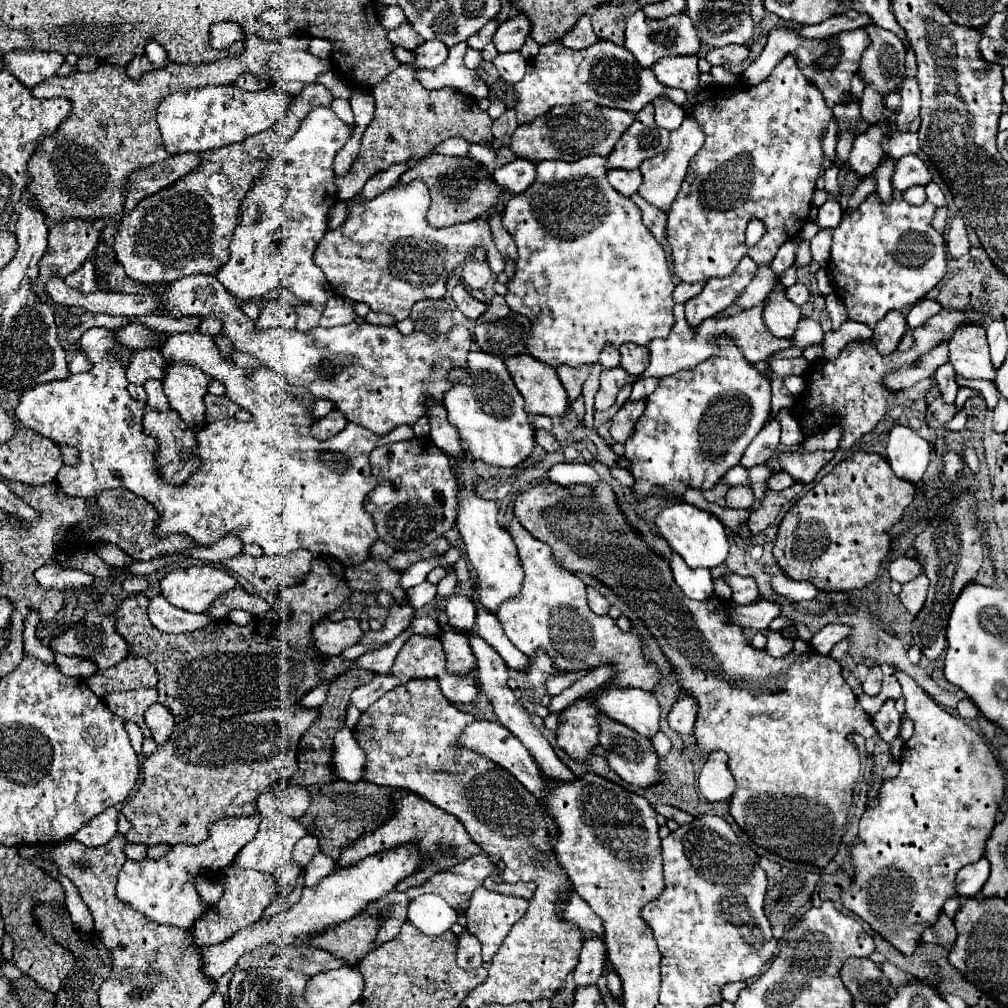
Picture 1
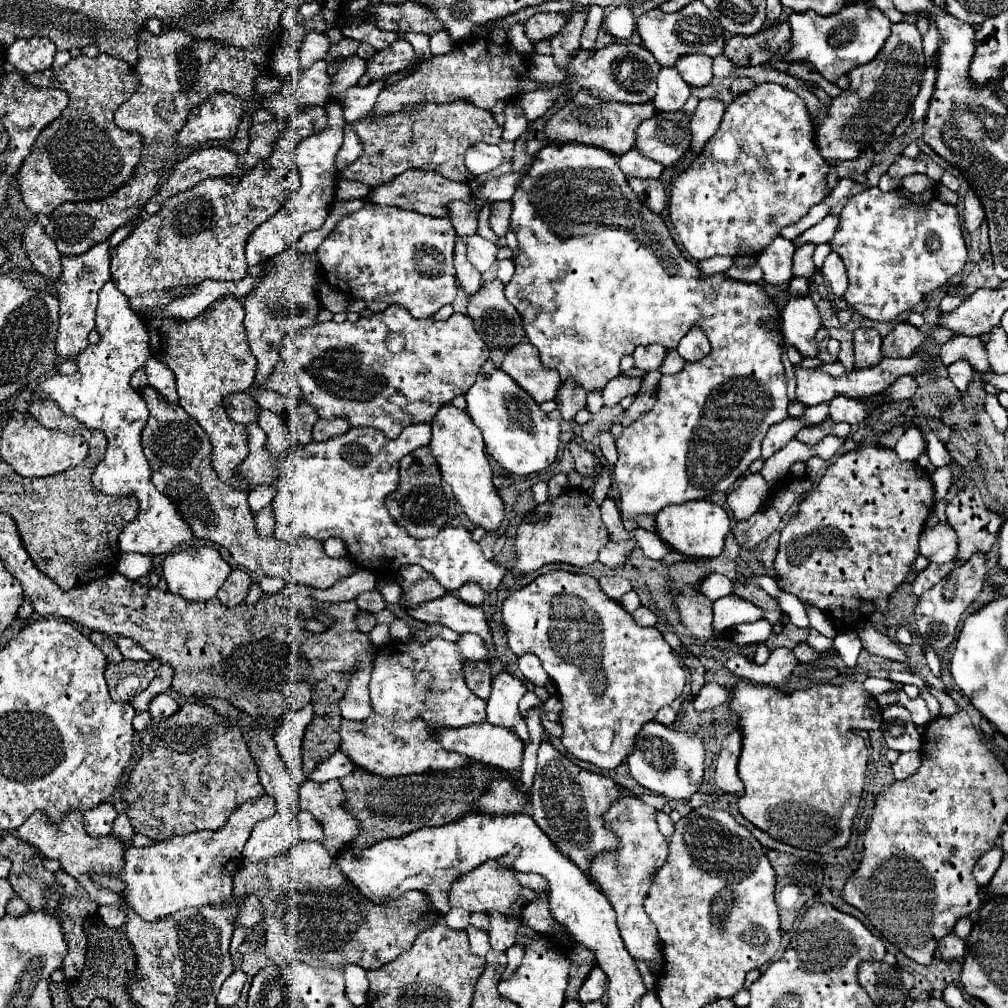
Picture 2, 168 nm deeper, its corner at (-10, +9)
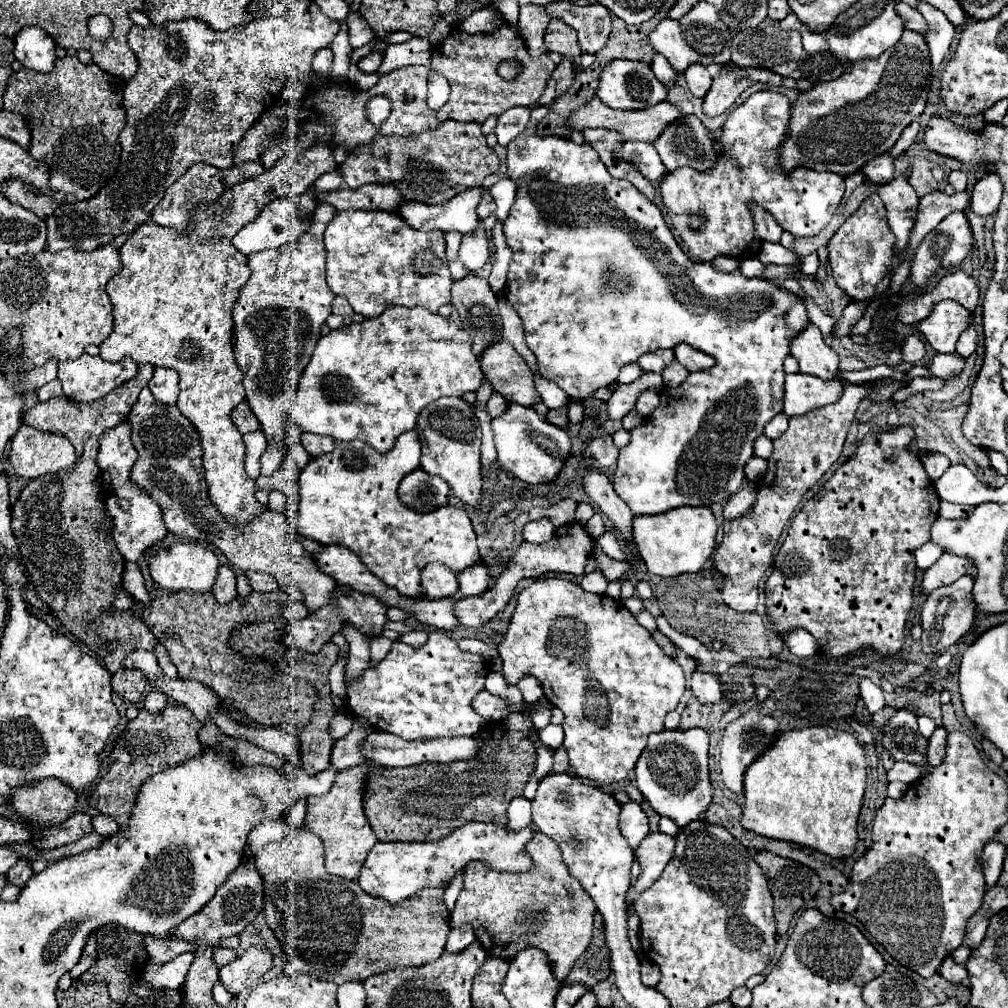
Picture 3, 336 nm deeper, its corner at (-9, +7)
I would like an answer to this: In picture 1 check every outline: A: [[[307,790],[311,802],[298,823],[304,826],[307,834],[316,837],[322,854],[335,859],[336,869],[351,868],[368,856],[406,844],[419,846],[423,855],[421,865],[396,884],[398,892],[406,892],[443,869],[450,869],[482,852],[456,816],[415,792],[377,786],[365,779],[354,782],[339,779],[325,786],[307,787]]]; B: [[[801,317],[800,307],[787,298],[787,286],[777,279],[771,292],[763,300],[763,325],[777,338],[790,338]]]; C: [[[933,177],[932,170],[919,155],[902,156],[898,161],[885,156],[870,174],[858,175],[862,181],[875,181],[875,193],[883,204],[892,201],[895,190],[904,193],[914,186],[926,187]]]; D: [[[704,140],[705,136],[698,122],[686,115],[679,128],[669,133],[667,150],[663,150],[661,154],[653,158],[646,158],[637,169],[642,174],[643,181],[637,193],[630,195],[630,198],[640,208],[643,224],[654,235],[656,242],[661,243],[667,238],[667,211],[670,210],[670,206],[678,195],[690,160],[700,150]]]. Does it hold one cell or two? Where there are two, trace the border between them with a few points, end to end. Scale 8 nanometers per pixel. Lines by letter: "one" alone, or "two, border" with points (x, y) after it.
A: two, border (391, 789), (390, 815), (374, 829), (348, 843), (336, 859)
B: one
C: two, border (895, 161), (895, 168), (891, 178), (891, 185), (895, 189)
D: two, border (636, 193), (639, 193), (658, 209), (666, 212)

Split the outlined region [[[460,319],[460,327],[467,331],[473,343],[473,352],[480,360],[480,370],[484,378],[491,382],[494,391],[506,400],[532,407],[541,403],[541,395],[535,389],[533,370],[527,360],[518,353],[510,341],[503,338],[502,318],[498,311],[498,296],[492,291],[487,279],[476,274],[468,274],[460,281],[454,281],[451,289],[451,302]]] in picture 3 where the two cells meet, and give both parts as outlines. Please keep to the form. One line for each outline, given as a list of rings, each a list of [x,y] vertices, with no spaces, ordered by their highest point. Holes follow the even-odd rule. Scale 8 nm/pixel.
[[[468,274],[460,281],[454,281],[451,289],[451,302],[460,319],[460,327],[467,331],[473,343],[473,352],[480,360],[483,352],[503,338],[502,318],[498,311],[498,296],[492,291],[487,279],[476,274]]]
[[[505,338],[492,343],[480,359],[480,370],[491,382],[494,391],[506,400],[532,407],[541,403],[541,395],[535,389],[533,370],[527,360]]]

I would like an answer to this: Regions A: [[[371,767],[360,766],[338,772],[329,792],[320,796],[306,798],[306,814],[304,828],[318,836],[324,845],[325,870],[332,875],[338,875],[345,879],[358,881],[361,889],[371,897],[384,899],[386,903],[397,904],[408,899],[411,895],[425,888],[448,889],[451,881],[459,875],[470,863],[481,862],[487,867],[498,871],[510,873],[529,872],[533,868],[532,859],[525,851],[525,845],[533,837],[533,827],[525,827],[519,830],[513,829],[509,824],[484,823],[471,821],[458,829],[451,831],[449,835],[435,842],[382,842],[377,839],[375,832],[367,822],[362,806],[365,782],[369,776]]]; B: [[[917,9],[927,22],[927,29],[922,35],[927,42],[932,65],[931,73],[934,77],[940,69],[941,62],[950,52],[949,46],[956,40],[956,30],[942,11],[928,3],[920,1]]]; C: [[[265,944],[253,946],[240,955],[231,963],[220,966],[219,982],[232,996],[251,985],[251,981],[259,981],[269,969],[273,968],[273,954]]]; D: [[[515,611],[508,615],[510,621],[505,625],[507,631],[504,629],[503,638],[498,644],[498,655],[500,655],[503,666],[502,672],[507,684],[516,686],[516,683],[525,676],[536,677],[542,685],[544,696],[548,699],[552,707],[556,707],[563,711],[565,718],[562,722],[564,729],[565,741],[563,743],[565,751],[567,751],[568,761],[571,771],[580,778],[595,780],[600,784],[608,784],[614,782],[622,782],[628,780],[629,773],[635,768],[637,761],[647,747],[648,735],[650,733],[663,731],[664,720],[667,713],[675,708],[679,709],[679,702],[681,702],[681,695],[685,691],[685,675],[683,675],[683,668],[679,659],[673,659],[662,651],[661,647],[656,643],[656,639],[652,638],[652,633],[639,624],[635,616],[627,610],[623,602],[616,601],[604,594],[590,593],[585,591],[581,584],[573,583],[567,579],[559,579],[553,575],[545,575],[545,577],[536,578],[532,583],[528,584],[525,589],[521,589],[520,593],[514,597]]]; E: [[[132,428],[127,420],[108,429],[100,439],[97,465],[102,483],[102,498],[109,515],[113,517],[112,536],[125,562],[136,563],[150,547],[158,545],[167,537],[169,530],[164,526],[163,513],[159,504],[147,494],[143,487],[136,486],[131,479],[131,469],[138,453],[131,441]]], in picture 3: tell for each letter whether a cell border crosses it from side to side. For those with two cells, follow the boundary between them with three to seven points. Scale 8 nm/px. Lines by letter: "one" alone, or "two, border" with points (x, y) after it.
A: two, border (379, 841), (366, 853), (356, 880)
B: one
C: one
D: one
E: one

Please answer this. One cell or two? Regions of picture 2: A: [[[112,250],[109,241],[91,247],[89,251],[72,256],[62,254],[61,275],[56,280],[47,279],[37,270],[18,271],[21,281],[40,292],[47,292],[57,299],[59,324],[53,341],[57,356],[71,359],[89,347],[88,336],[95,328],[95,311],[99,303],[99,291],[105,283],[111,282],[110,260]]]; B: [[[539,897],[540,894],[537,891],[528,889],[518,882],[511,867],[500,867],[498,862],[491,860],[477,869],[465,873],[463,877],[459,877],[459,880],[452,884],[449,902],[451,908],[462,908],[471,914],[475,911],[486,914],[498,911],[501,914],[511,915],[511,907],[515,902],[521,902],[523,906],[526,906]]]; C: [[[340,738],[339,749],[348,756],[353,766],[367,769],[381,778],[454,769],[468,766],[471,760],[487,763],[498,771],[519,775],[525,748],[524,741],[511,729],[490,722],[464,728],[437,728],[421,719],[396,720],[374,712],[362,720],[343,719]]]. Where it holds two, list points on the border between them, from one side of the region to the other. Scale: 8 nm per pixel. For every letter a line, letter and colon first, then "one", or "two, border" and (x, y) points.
A: one
B: one
C: two, border (437, 728), (433, 738), (443, 748), (448, 751), (458, 752), (471, 759)

